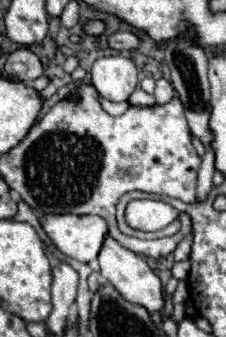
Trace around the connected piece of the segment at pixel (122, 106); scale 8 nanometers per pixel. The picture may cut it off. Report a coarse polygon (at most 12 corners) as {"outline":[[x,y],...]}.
{"outline":[[100,97],[102,109],[110,115],[122,115],[128,103],[114,103]]}

